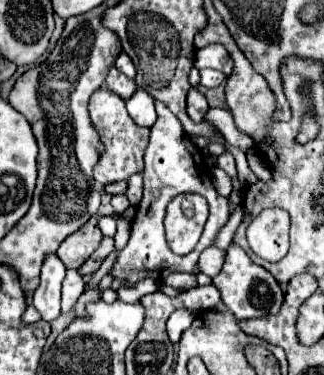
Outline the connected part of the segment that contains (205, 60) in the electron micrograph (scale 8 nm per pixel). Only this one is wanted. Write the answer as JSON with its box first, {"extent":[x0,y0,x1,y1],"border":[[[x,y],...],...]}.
{"extent":[195,44,233,77],"border":[[[209,44],[195,52],[195,68],[215,68],[228,77],[233,68],[233,61],[221,44]]]}

